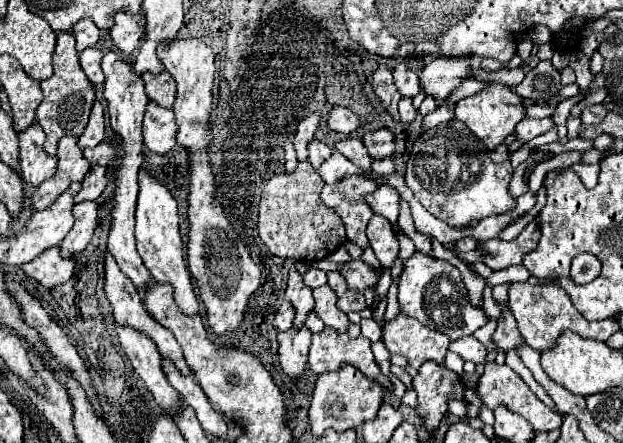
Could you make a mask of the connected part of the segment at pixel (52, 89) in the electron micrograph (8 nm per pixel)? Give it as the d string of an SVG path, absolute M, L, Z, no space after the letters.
M59 31L57 33L57 49L53 55L53 75L45 81L41 81L43 89L43 103L37 107L37 121L43 127L47 139L45 139L45 151L55 155L57 143L63 135L79 137L87 125L91 105L95 101L95 91L87 75L83 75L83 69L79 65L79 51L75 49L75 35L71 31Z

